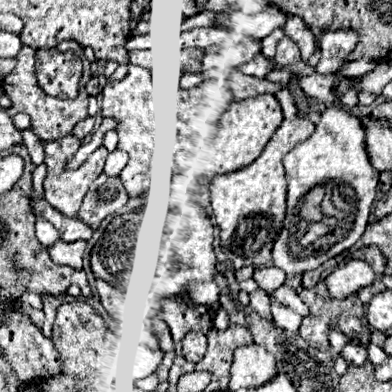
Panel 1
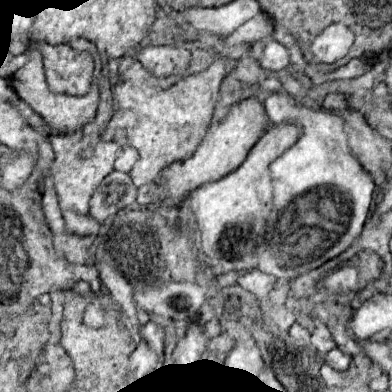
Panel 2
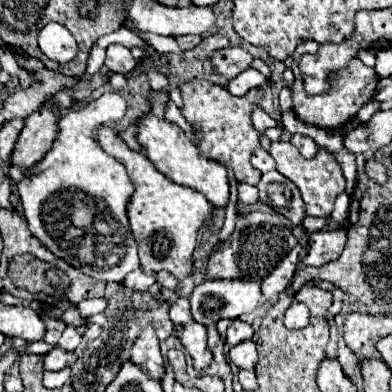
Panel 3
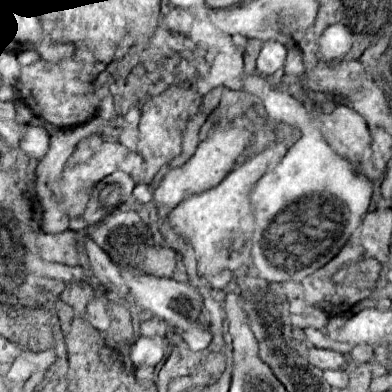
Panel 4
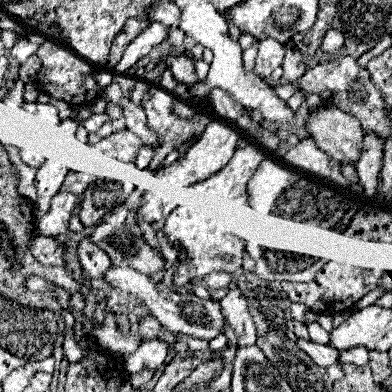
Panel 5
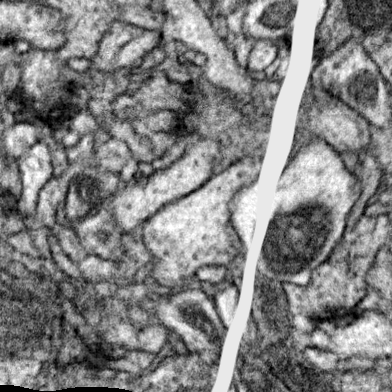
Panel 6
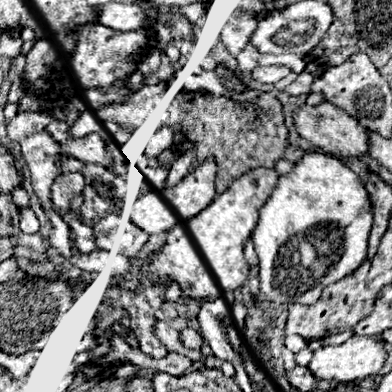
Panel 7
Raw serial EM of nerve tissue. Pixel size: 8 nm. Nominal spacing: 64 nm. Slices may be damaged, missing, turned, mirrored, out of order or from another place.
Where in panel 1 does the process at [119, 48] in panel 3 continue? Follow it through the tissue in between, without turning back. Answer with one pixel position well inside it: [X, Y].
[289, 53]

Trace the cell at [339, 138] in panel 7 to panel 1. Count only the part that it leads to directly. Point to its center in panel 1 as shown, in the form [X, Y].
[386, 154]

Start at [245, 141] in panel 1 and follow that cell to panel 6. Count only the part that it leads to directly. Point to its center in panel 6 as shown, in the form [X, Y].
[134, 205]

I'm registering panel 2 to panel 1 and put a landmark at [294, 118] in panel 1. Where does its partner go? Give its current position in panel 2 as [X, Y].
[282, 122]

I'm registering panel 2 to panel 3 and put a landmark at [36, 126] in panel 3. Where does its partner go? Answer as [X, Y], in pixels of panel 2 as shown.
[355, 126]

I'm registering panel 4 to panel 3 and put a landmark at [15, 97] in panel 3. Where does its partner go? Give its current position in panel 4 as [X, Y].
[376, 97]

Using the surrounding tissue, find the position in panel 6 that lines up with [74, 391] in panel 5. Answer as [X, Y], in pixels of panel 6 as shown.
[64, 381]

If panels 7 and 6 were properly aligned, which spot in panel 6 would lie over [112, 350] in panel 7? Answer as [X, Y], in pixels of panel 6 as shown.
[73, 353]

